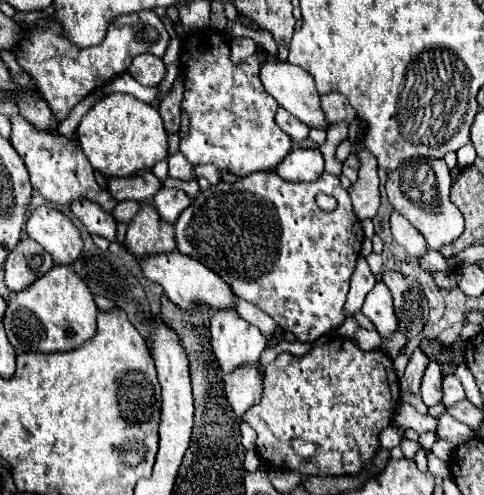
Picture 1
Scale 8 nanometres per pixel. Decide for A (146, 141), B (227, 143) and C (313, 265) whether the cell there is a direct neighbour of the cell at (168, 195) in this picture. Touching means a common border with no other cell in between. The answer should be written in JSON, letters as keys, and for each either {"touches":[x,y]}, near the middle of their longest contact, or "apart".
{"A":"apart","B":"apart","C":{"touches":[183,210]}}

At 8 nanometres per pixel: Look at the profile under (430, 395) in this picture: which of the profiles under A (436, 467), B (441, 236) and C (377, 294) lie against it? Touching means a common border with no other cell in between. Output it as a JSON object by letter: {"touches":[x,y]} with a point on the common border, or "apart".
{"A":"apart","B":"apart","C":"apart"}

